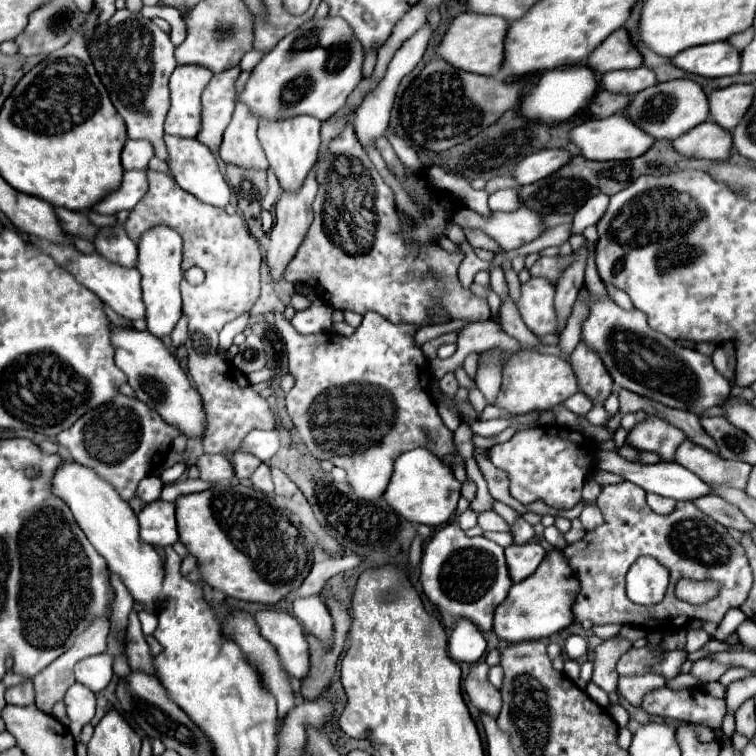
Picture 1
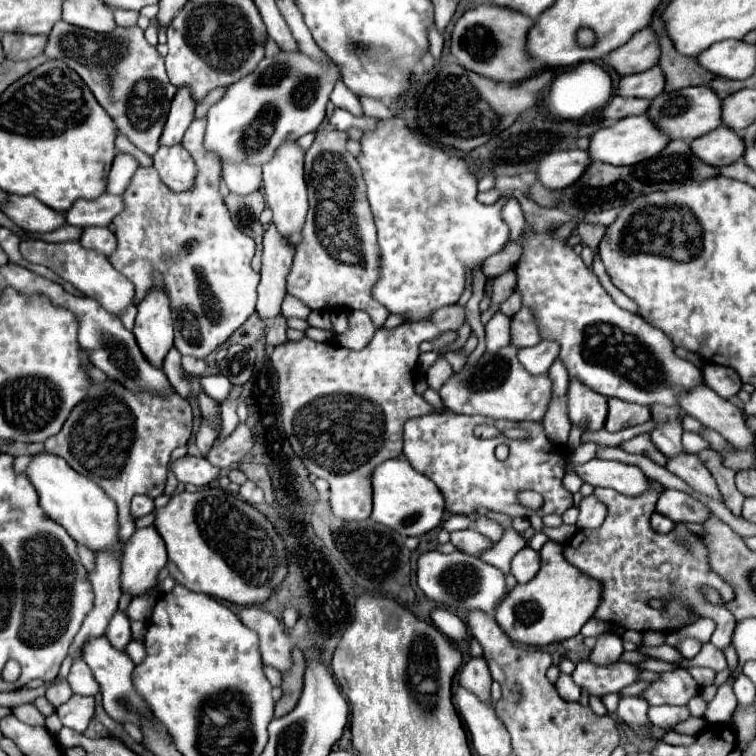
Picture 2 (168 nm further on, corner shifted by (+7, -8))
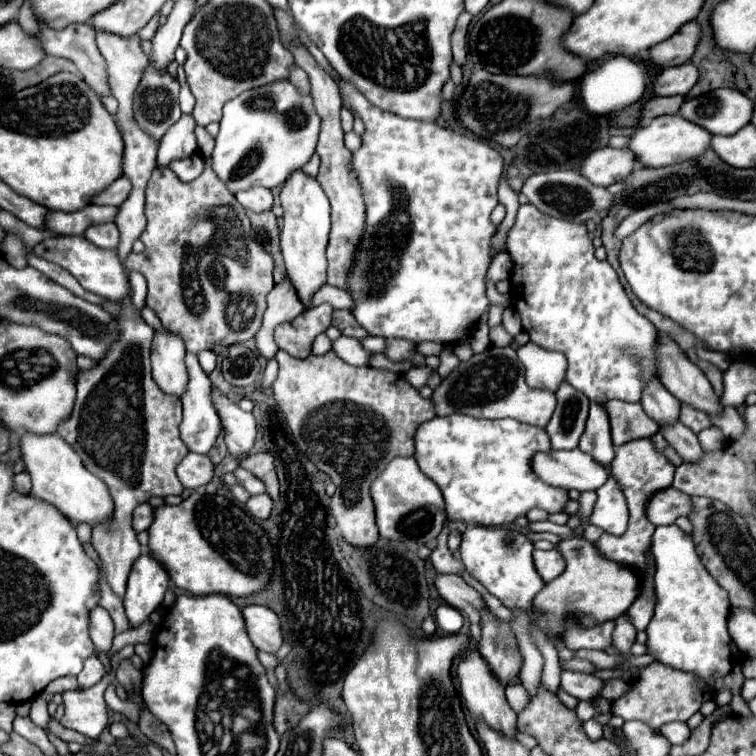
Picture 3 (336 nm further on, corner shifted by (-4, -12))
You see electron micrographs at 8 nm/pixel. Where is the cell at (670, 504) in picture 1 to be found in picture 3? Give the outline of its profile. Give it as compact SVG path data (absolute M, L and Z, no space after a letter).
M659 526L653 534L651 552L657 562L657 606L655 616L645 630L649 652L655 654L659 662L671 668L695 672L715 690L725 686L731 688L733 712L737 716L751 716L747 702L739 694L745 680L741 674L741 664L745 656L739 652L739 648L735 648L735 642L727 634L727 619L731 608L728 593L705 570L695 552L693 538L685 534L679 526Z

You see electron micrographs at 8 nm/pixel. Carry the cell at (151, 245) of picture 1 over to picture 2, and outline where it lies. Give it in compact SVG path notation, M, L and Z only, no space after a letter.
M160 276L156 278L158 278L156 288L152 288L152 292L138 304L138 316L132 332L144 358L154 368L162 368L164 356L168 354L174 342L174 330L168 298L160 288Z

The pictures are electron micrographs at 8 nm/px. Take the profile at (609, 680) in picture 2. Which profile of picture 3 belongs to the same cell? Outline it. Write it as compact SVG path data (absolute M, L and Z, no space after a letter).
M563 670L561 686L565 692L575 696L577 700L591 700L591 698L597 698L601 694L605 680L597 678L595 674L581 674L581 672Z

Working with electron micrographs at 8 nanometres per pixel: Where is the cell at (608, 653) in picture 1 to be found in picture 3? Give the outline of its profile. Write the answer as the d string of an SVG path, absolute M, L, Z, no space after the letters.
M619 616L617 620L617 626L615 626L615 632L613 632L613 646L621 652L621 654L629 654L633 642L635 642L635 628L633 624L627 620L627 616Z

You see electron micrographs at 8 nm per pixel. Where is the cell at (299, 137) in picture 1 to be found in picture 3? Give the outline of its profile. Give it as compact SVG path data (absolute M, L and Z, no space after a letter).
M303 170L291 172L281 188L281 206L283 206L283 230L281 230L281 248L287 266L291 284L295 286L301 302L307 306L313 292L325 284L327 260L325 246L329 236L329 200L321 192L319 182L313 176L307 176Z

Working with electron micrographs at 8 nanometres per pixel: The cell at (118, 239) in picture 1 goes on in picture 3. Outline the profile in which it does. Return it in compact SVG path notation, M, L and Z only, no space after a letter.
M95 224L85 230L85 238L99 248L117 248L119 244L119 230L115 224Z

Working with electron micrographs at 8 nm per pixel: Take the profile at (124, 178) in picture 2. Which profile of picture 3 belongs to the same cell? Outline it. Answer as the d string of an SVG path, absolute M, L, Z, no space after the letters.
M121 176L111 186L107 186L101 194L97 194L93 198L93 204L119 206L119 204L123 204L123 200L127 200L129 192L131 192L131 180L127 180L127 176Z

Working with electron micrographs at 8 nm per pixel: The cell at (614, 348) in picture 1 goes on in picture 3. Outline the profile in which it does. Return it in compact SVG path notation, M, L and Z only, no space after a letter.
M525 204L519 208L517 212L517 222L515 226L509 230L509 236L507 236L507 250L513 258L513 272L511 272L511 302L513 302L513 308L519 312L521 320L523 320L523 328L527 330L531 342L537 342L541 348L547 348L547 350L559 350L567 356L567 362L569 362L569 368L567 368L567 382L577 388L579 392L583 392L591 402L597 402L597 404L603 404L603 400L623 400L623 402L641 402L641 394L643 394L643 388L649 384L649 380L657 378L659 374L659 368L657 368L657 340L659 340L659 332L657 328L653 326L653 322L649 322L645 316L641 316L629 296L625 294L619 278L617 278L617 272L603 260L597 260L593 256L593 242L589 240L587 236L587 228L585 224L575 224L575 222L567 222L567 220L555 220L543 212L539 212L533 204Z

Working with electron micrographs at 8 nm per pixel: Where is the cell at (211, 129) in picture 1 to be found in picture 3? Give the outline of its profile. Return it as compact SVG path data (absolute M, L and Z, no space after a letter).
M205 158L205 170L199 178L195 178L193 182L181 182L169 168L155 168L155 172L151 174L151 180L147 184L147 200L145 200L145 218L147 218L147 226L143 230L143 234L139 236L139 240L145 244L145 250L135 254L131 252L127 256L127 260L123 262L123 266L129 272L141 272L147 280L147 306L159 316L159 320L163 322L165 328L169 328L171 332L177 332L183 336L187 352L199 354L203 350L213 350L215 344L219 346L233 346L233 344L241 344L247 342L249 338L255 336L255 332L261 328L261 318L263 312L267 308L265 304L265 296L271 292L273 288L273 258L265 252L263 246L255 244L255 240L251 240L251 226L249 226L249 218L245 216L245 208L235 200L235 196L231 192L227 192L227 186L215 176L213 168L211 168L211 158Z

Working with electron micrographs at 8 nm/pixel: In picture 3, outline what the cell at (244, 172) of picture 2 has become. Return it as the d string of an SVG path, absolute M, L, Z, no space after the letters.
M269 188L243 190L243 192L237 192L235 198L243 208L249 208L253 212L263 212L263 210L269 210L273 206L273 196L271 196Z

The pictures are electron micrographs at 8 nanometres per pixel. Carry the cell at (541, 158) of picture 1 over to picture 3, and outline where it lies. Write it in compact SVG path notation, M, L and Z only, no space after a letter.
M609 146L597 148L595 152L587 154L579 162L581 176L591 180L591 184L599 184L603 188L607 188L615 182L623 182L625 178L629 178L629 174L635 168L637 168L637 162L627 148L615 150Z

